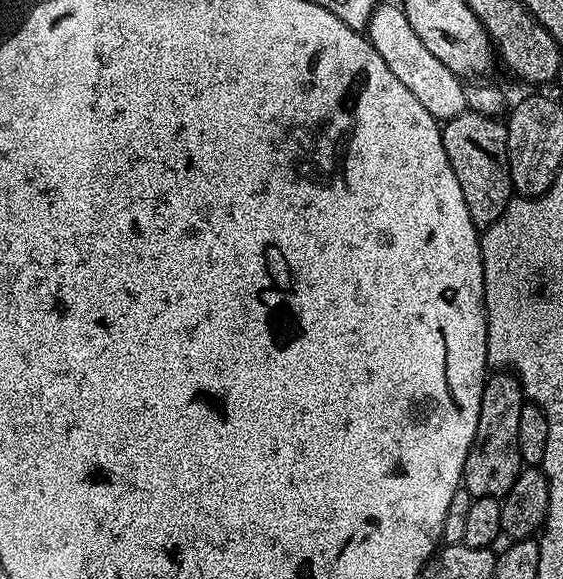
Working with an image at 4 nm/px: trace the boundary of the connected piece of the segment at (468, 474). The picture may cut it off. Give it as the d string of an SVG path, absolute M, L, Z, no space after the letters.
M494 372L487 377L484 396L480 400L480 424L476 424L476 440L472 440L464 475L464 488L474 498L505 498L518 471L523 469L518 447L522 405L522 384L513 373Z

